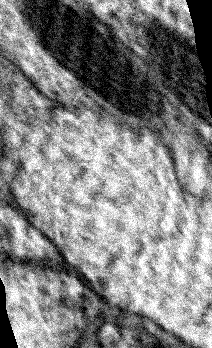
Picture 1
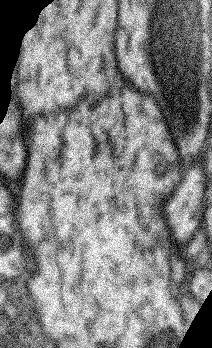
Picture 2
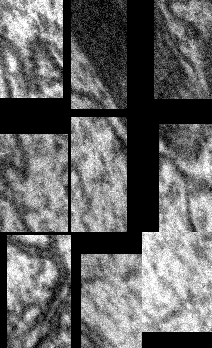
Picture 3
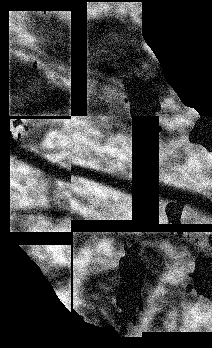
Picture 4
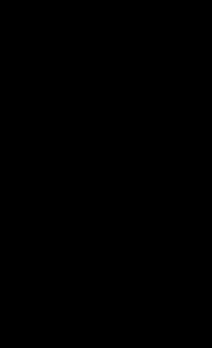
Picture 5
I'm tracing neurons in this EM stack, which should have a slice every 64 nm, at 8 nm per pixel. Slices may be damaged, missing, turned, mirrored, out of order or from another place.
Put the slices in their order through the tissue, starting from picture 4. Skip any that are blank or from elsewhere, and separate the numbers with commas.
4, 2, 1, 3

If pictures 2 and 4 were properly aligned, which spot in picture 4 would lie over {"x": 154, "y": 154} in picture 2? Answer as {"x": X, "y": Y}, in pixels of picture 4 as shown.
{"x": 92, "y": 121}

